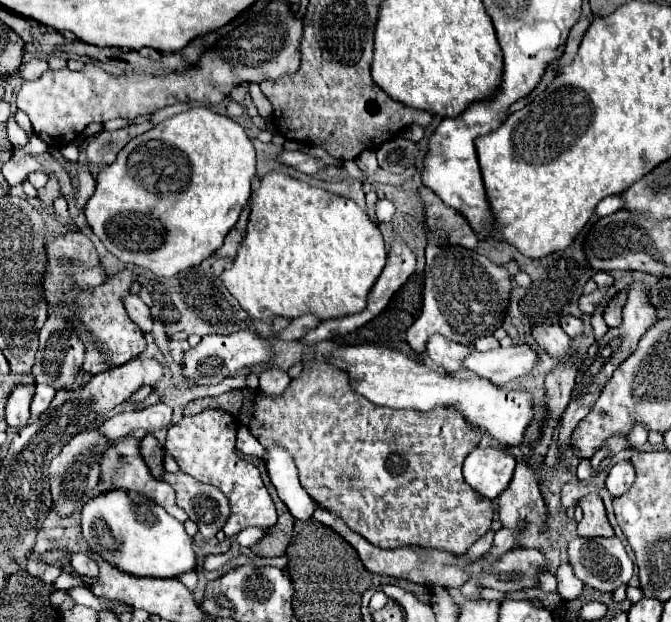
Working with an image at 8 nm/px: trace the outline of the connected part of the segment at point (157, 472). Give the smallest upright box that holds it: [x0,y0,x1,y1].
[140,434,164,478]

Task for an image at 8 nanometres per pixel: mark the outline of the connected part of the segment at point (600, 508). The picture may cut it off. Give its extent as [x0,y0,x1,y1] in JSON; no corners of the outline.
[578,494,614,538]

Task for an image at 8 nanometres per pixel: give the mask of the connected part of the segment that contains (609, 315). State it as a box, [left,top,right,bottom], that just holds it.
[604,290,626,326]

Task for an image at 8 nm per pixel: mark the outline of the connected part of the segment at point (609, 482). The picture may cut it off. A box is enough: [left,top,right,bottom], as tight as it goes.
[606,462,636,496]

